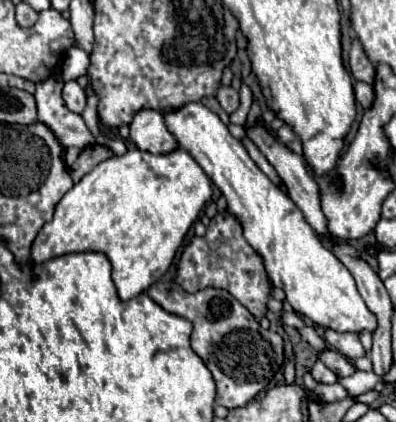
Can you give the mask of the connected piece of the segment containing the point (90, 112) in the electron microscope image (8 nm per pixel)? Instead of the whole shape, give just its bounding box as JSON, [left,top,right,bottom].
[82,94,102,137]

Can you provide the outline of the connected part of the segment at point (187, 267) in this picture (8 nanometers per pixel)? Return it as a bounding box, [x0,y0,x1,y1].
[176,213,270,317]

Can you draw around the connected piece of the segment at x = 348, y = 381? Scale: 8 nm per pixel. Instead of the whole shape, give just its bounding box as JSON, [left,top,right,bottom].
[340,371,380,397]

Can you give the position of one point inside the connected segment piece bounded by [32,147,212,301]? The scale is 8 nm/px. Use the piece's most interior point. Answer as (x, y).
(138, 208)

